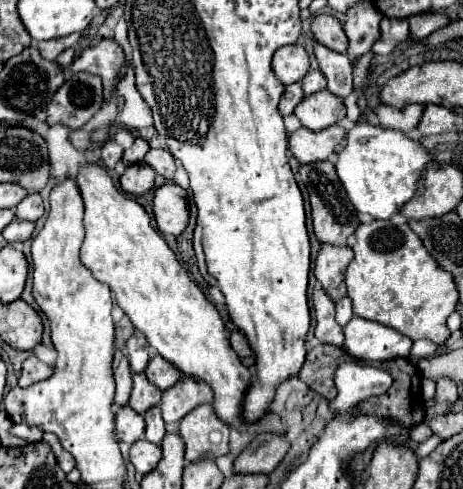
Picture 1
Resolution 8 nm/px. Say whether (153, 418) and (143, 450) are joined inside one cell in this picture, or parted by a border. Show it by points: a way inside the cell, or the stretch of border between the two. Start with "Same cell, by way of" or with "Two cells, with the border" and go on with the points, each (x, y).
Two cells, with the border (144, 438), (147, 441), (150, 441), (152, 444), (161, 446)

